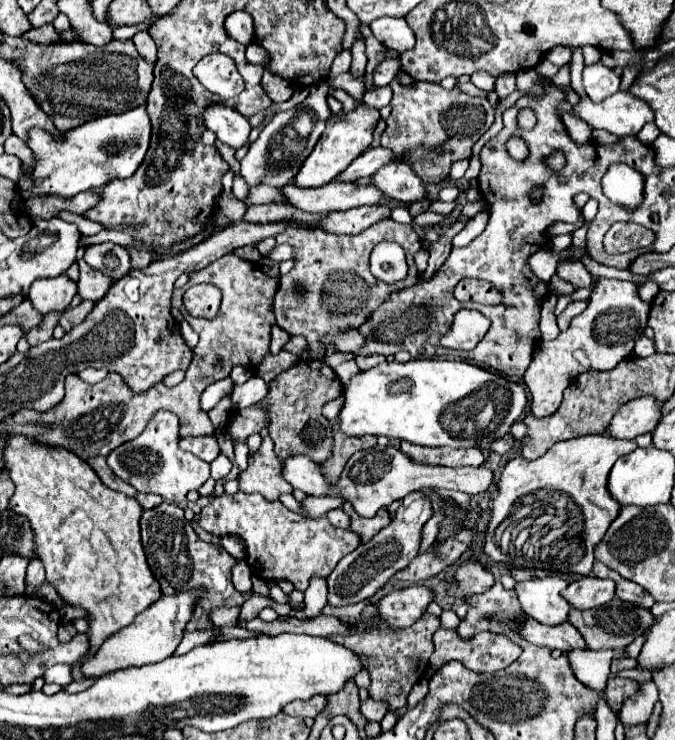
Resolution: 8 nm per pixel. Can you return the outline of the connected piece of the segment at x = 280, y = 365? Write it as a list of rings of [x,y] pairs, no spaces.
[[[280,351],[278,355],[268,353],[268,357],[264,357],[260,363],[262,363],[262,365],[258,365],[252,373],[254,373],[256,377],[262,377],[262,379],[268,383],[268,381],[272,381],[278,373],[282,373],[282,371],[286,371],[288,367],[296,365],[296,363],[298,363],[298,357],[296,357],[296,355],[290,355],[288,351]]]

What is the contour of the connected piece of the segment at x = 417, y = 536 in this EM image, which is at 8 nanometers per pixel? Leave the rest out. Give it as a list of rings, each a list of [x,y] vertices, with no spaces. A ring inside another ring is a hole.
[[[416,491],[402,499],[402,505],[396,509],[396,515],[392,521],[380,529],[368,543],[362,543],[356,551],[348,553],[340,563],[334,567],[334,571],[328,575],[328,603],[330,605],[350,605],[360,603],[368,597],[372,597],[396,571],[404,569],[420,549],[422,541],[422,527],[424,523],[434,515],[430,499]]]

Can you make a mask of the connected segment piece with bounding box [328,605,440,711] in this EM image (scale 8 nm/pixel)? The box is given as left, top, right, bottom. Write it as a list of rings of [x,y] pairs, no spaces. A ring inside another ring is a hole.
[[[368,605],[362,611],[360,619],[364,621],[364,633],[356,633],[356,635],[350,635],[350,637],[330,635],[328,639],[344,645],[346,649],[354,651],[362,659],[362,663],[366,665],[366,669],[370,671],[370,677],[372,677],[372,683],[368,687],[368,693],[370,693],[372,699],[390,701],[389,711],[396,711],[405,707],[410,689],[418,683],[420,675],[428,667],[428,659],[430,659],[432,649],[434,649],[432,635],[440,629],[440,619],[430,615],[430,613],[424,613],[412,627],[396,629],[396,627],[388,627],[382,621],[378,621],[376,605]],[[392,682],[400,684],[401,692],[399,695],[403,695],[403,701],[392,701],[392,698],[397,696],[386,697],[388,686]]]

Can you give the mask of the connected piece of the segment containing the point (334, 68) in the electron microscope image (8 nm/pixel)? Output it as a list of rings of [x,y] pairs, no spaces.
[[[340,51],[331,65],[330,73],[332,73],[332,75],[338,75],[338,73],[348,71],[348,69],[350,69],[350,61],[352,61],[350,51]]]

